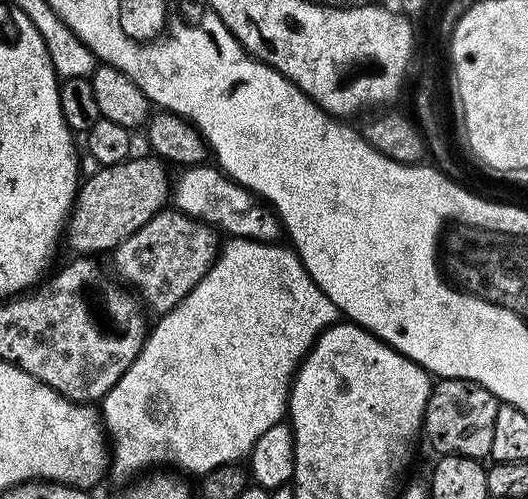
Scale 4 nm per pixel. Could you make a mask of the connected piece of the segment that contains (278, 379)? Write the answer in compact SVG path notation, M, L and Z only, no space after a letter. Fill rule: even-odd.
M230 238L226 243L229 244L226 247L224 244L218 250L217 259L211 269L207 269L203 281L199 281L199 285L195 285L195 289L191 289L191 293L187 293L187 297L183 297L183 301L179 301L175 309L160 316L154 327L152 324L143 349L139 357L135 357L131 369L127 369L127 373L123 373L123 377L119 377L117 384L100 400L101 415L105 418L105 427L109 430L110 441L113 442L113 467L121 475L133 475L141 470L144 472L149 469L144 467L149 467L152 463L174 463L175 466L182 467L177 468L182 472L190 471L191 474L197 475L196 477L204 477L209 471L221 466L240 464L253 450L255 441L259 441L259 437L263 437L263 433L267 433L271 425L286 418L289 389L293 385L297 368L301 366L305 354L313 348L315 340L328 327L338 322L339 312L336 305L331 301L331 297L327 297L327 293L323 293L323 289L319 289L319 285L315 285L296 251L288 246L285 248L277 243L260 243L254 239Z

